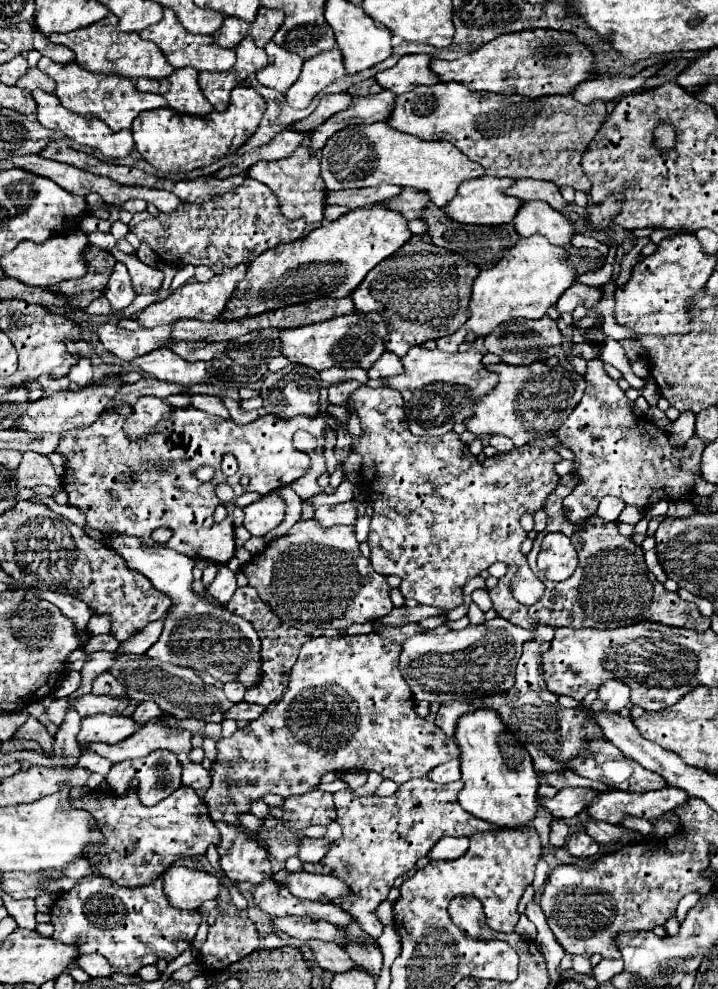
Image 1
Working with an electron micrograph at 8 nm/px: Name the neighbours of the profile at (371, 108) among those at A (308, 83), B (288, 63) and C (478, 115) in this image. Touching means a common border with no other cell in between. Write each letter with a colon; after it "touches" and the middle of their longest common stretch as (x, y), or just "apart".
A: apart
B: apart
C: touches (391, 108)

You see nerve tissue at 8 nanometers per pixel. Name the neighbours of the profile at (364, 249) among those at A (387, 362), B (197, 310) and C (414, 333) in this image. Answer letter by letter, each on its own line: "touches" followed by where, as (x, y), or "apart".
A: apart
B: touches (232, 291)
C: touches (369, 272)

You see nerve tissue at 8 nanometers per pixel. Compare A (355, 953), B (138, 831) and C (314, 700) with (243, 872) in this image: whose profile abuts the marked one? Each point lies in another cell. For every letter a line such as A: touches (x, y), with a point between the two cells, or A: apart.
A: apart
B: touches (220, 833)
C: touches (242, 832)

